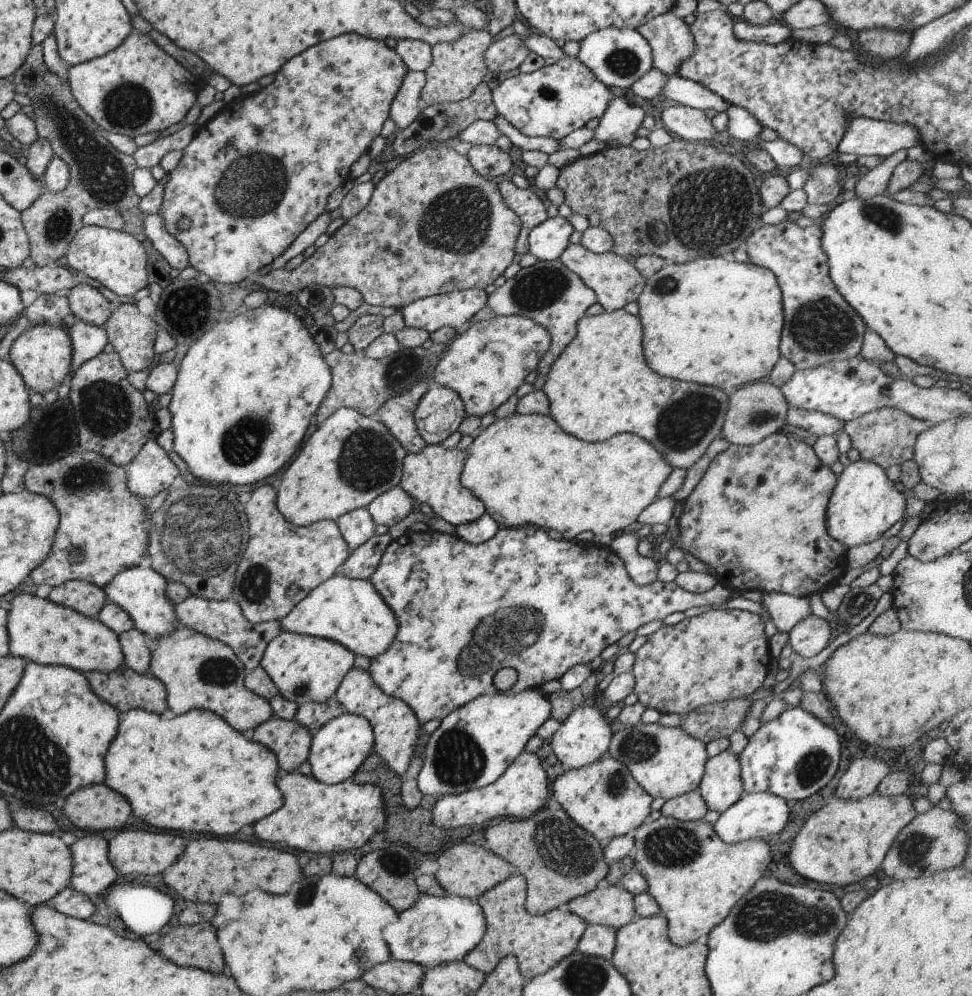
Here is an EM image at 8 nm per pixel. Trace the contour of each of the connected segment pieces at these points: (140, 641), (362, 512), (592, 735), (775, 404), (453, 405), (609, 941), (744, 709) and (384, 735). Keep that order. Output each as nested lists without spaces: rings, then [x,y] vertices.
[[[133,628],[118,634],[124,664],[137,674],[145,675],[150,672],[151,644],[142,632]]]
[[[365,507],[349,511],[335,521],[342,534],[342,539],[351,550],[366,543],[374,535],[373,529],[376,524]]]
[[[585,706],[575,708],[569,716],[559,725],[559,728],[552,734],[551,750],[557,756],[557,761],[562,764],[562,768],[578,769],[595,762],[601,755],[607,754],[611,735],[615,724],[605,719],[597,710]]]
[[[768,380],[747,383],[736,388],[727,396],[728,410],[720,436],[731,445],[754,445],[773,433],[777,433],[786,422],[788,404],[781,391]]]
[[[431,383],[417,403],[414,423],[419,436],[427,445],[432,445],[457,431],[466,415],[456,392]]]
[[[586,923],[576,950],[582,955],[599,957],[609,961],[613,954],[615,933],[614,928]]]
[[[731,699],[719,704],[697,707],[681,717],[681,727],[689,736],[707,743],[716,738],[727,738],[741,730],[745,714],[749,712],[751,699]]]
[[[351,668],[341,679],[334,696],[345,712],[365,718],[371,725],[374,734],[372,752],[383,757],[385,764],[394,773],[402,775],[413,758],[413,748],[417,744],[417,734],[419,734],[421,725],[414,715],[413,709],[402,700],[382,693],[373,682],[371,675],[363,669]]]

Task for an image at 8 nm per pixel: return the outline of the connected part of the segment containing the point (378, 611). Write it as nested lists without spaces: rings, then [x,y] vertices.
[[[335,574],[300,600],[285,618],[278,621],[281,631],[301,633],[337,641],[357,656],[374,659],[383,654],[396,638],[396,616],[369,579],[350,579]]]

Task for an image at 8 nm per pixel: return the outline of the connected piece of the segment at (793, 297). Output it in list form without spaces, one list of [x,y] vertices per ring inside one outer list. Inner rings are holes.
[[[785,219],[774,225],[761,224],[747,237],[743,248],[750,263],[761,265],[776,276],[784,316],[778,351],[795,370],[858,356],[865,331],[861,317],[843,300],[829,278],[828,258],[821,250],[820,236],[818,223],[803,228]]]

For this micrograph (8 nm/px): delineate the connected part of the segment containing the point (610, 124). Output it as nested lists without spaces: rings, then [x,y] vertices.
[[[615,92],[608,100],[592,138],[608,144],[625,145],[633,142],[635,130],[643,120],[641,107],[631,103],[623,93]]]

